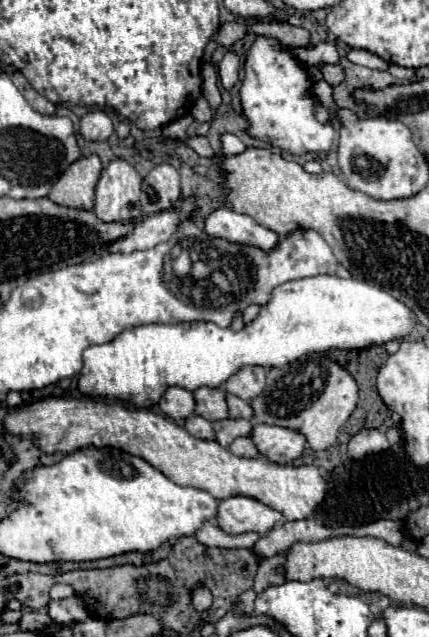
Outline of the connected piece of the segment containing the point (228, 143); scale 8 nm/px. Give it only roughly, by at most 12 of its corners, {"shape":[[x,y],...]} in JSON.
{"shape":[[221,134],[223,154],[241,154],[245,144],[235,134]]}

